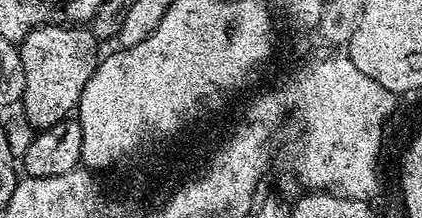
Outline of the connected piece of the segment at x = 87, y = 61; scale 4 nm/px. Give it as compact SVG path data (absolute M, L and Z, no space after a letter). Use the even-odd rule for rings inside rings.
M47 24L42 28L35 28L27 38L19 41L18 47L26 74L24 109L26 118L30 118L33 129L43 130L69 119L77 111L82 98L82 90L86 86L86 82L90 82L90 74L94 74L97 64L102 59L101 45L94 38L91 27Z

